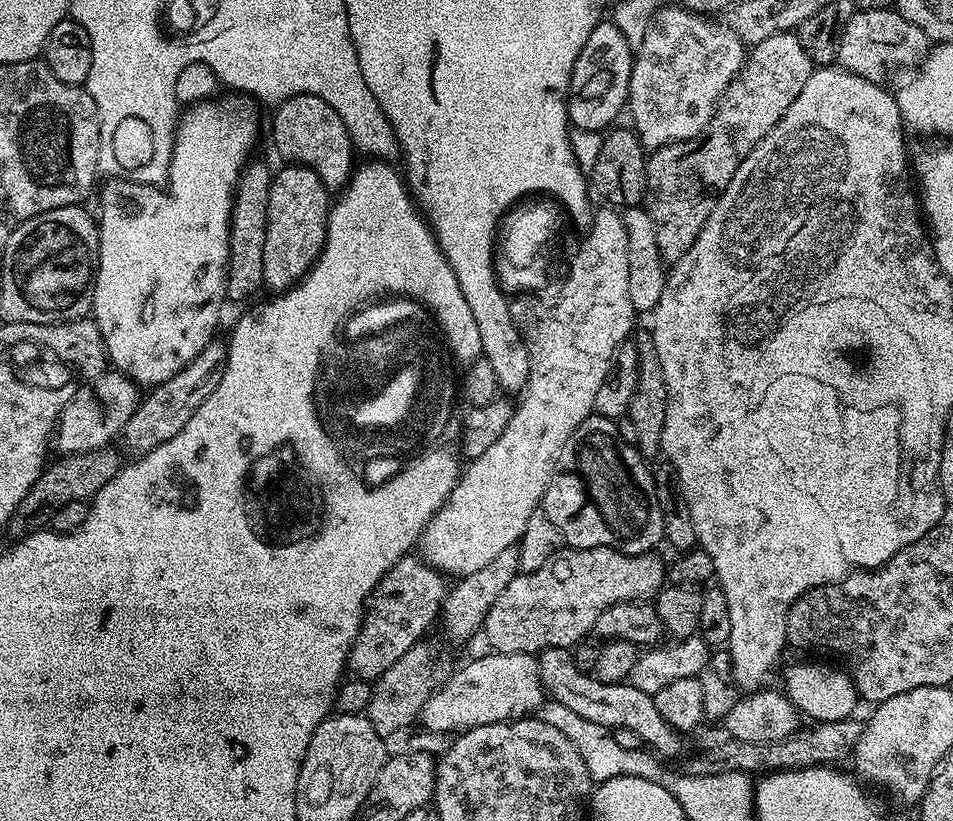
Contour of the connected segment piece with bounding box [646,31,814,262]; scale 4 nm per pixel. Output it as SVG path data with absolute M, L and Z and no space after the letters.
M795 31L779 32L774 34L774 38L766 38L766 42L751 45L739 74L732 79L720 103L716 105L706 131L692 140L657 148L648 156L646 207L654 222L654 234L658 234L658 250L664 255L665 261L681 260L686 250L694 246L694 238L698 238L706 218L710 218L716 199L724 193L726 186L730 186L730 178L734 178L740 163L755 150L762 138L766 138L766 134L770 134L782 114L786 114L790 102L802 94L802 86L806 86L806 78L810 78L813 71L813 62L802 48Z

